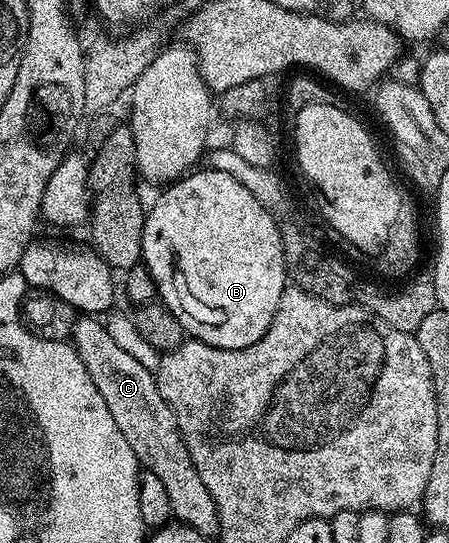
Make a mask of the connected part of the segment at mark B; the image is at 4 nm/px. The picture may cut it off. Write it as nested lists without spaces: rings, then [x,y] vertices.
[[[208,169],[196,171],[194,170],[178,180],[170,182],[162,190],[166,191],[154,201],[153,207],[151,203],[143,225],[141,262],[145,264],[155,281],[160,302],[164,303],[165,308],[177,318],[182,332],[186,336],[198,339],[219,349],[243,349],[247,345],[255,345],[255,341],[259,341],[259,337],[263,337],[263,333],[267,333],[267,329],[275,317],[279,297],[285,292],[287,286],[283,245],[281,244],[281,228],[273,212],[268,207],[259,205],[259,201],[255,201],[255,197],[251,197],[251,192],[244,185],[239,185],[239,181],[235,181],[235,177],[231,177],[231,173],[219,173]]]

